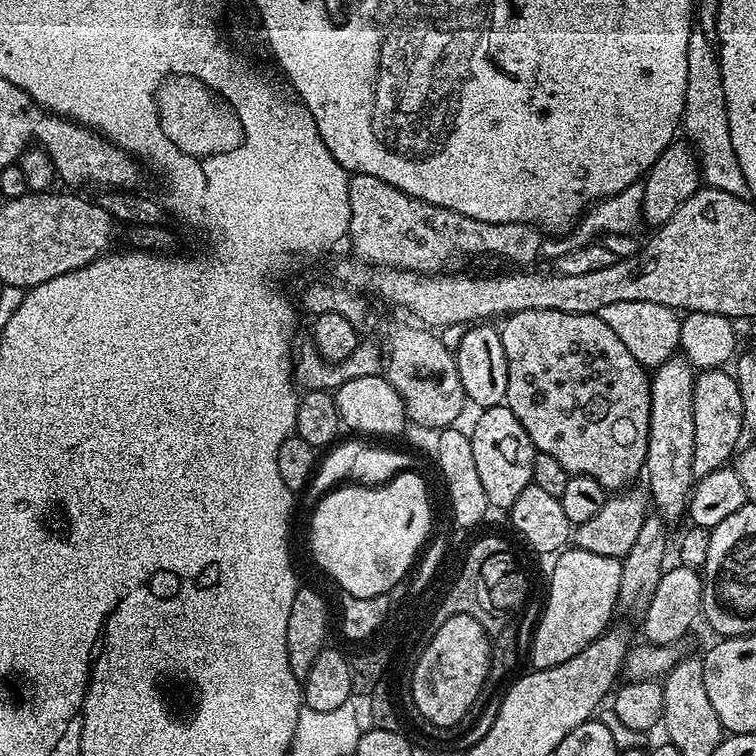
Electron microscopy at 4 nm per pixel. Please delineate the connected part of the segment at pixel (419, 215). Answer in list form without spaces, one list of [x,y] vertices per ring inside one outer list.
[[[374,174],[348,177],[350,222],[347,239],[356,243],[355,255],[380,268],[401,268],[411,272],[440,274],[459,256],[505,256],[512,266],[537,263],[542,243],[541,229],[522,222],[482,222],[425,200],[414,198]]]

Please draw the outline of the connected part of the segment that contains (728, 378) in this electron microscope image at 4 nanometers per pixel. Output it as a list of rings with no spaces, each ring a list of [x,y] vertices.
[[[723,369],[701,371],[694,386],[694,457],[691,467],[693,479],[705,477],[731,461],[741,443],[739,440],[741,434],[744,434],[744,425],[741,390],[735,377]]]

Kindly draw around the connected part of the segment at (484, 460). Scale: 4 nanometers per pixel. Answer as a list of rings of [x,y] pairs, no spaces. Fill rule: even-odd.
[[[508,407],[485,408],[479,415],[476,425],[470,428],[470,435],[482,490],[486,490],[486,498],[493,509],[511,510],[518,494],[522,494],[522,490],[532,483],[536,448],[530,442],[530,434],[526,434],[522,422],[514,418]]]

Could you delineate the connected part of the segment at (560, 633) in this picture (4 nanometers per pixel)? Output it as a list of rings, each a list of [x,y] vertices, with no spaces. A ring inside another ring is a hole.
[[[575,546],[561,551],[555,560],[556,565],[552,568],[552,581],[548,584],[548,601],[545,602],[544,613],[540,616],[540,625],[537,626],[536,633],[532,636],[531,667],[533,669],[558,666],[566,662],[566,658],[574,658],[578,650],[582,650],[590,642],[597,640],[613,623],[612,611],[617,611],[618,608],[616,599],[620,585],[621,561],[606,558],[602,554],[590,554],[590,550],[582,550]]]

